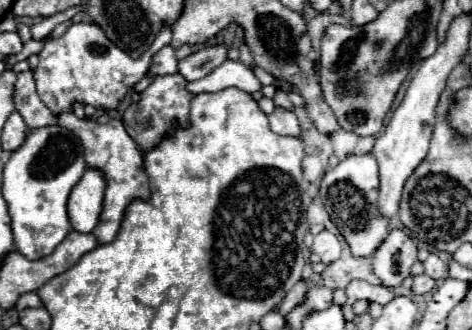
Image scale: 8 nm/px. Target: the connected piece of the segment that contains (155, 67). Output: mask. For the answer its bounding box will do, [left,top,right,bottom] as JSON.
[149,47,177,75]

